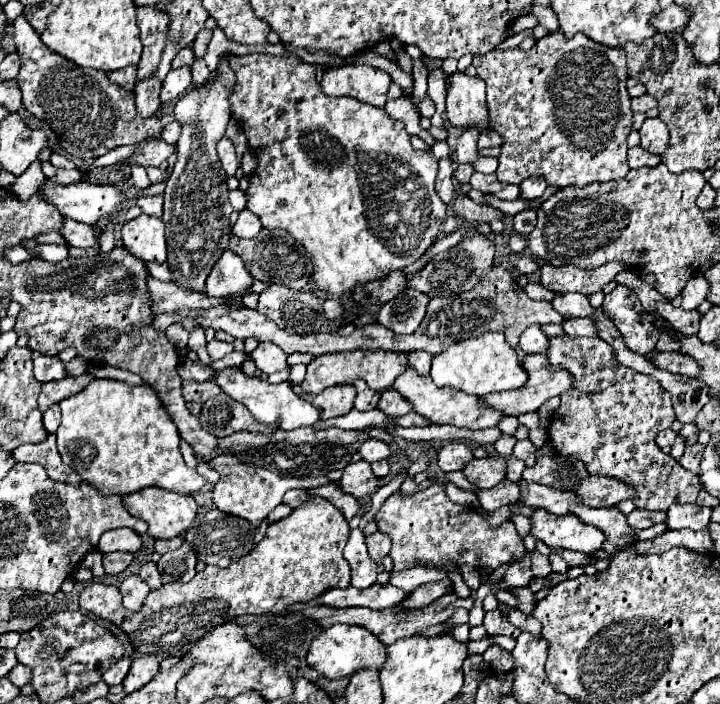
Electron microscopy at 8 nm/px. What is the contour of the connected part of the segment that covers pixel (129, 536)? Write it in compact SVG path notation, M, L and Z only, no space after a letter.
M112 529L100 537L98 549L102 553L112 553L112 551L130 551L138 553L142 545L142 539L136 531L132 529Z

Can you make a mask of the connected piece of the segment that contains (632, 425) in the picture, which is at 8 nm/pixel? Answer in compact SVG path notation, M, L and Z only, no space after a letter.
M550 337L546 357L552 369L560 365L572 375L572 387L560 395L562 403L550 417L548 435L556 453L580 459L586 465L588 475L606 475L632 485L636 491L632 499L636 509L668 511L674 503L696 503L696 497L702 491L698 475L680 467L674 457L662 453L662 449L656 445L656 435L668 429L676 419L670 395L656 379L628 367L620 367L616 359L612 359L612 349L600 337Z

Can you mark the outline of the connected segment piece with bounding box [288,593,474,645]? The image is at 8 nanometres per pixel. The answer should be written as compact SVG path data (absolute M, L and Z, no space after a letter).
M450 593L450 595L444 595L444 599L438 599L436 603L430 603L428 607L422 607L420 611L400 611L400 609L384 609L384 611L372 611L372 609L364 609L364 607L350 607L350 609L334 609L334 607L308 607L308 605L292 605L288 607L288 611L302 611L304 615L308 617L314 617L320 627L330 627L334 623L348 623L348 625L358 625L358 627L366 627L370 633L374 633L384 645L392 645L394 641L402 639L402 637L412 637L416 633L422 633L426 631L426 627L430 625L438 625L438 623L444 623L450 613L454 609L466 609L470 611L474 605L474 599L468 597L468 599L460 599L456 593Z

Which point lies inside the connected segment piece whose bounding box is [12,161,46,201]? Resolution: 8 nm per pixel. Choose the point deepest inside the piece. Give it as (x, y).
(26, 185)

